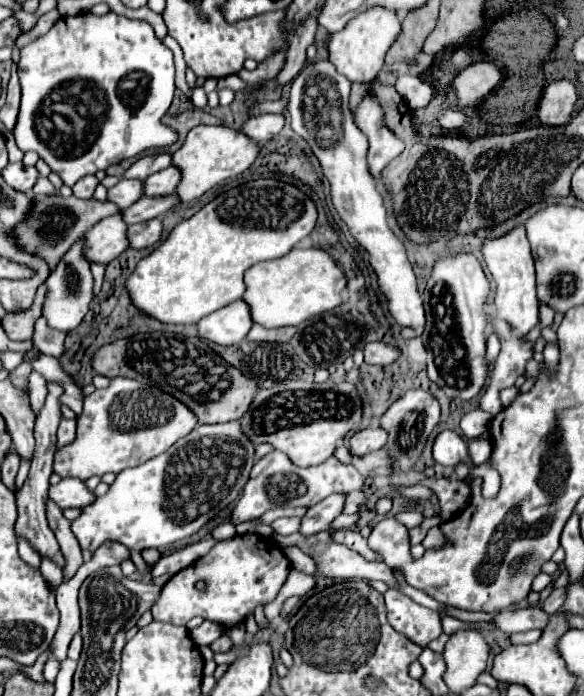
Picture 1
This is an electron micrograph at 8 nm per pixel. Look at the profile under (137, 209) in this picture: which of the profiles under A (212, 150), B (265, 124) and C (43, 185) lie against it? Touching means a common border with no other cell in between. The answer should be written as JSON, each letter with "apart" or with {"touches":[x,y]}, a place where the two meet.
{"A":{"touches":[177,198]},"B":"apart","C":"apart"}

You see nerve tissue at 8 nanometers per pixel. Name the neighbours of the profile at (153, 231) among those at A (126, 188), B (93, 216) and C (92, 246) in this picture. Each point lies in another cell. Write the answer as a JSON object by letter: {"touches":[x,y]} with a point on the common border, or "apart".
{"A":"apart","B":"apart","C":{"touches":[126,238]}}

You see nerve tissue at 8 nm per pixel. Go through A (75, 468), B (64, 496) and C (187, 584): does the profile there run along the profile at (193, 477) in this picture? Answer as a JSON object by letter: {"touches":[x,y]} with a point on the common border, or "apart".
{"A":{"touches":[159,453]},"B":{"touches":[89,504]},"C":"apart"}

